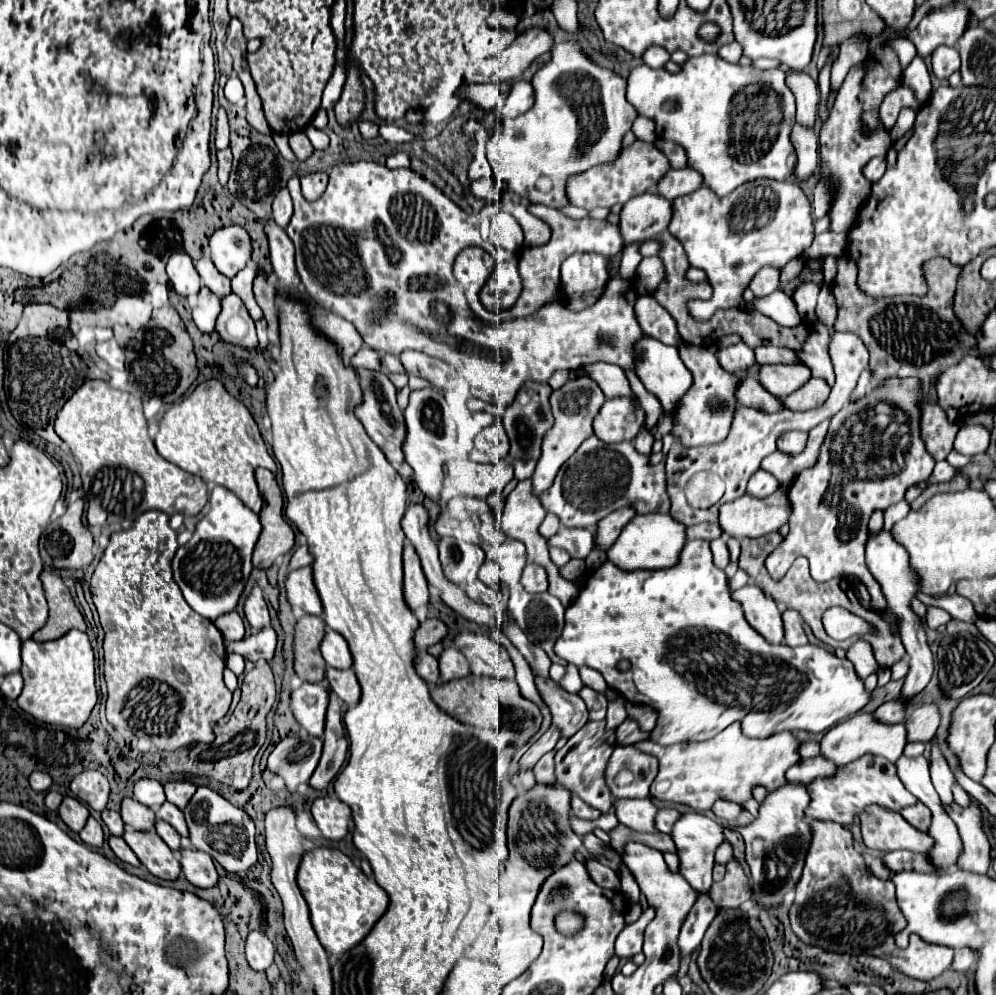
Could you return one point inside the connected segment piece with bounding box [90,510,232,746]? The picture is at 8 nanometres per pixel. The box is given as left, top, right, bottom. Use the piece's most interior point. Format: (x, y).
(151, 633)

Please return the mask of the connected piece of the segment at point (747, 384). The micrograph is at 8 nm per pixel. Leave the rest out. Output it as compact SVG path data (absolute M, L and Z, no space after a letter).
M746 376L746 380L742 380L742 384L738 386L738 402L742 406L758 408L758 410L764 410L764 412L778 412L782 408L782 400L772 396L758 382L756 376Z

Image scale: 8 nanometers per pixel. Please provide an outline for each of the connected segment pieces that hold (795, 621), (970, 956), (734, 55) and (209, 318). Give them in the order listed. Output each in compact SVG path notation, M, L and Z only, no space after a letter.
M788 608L784 612L784 624L786 624L786 640L796 640L798 638L796 630L804 624L804 620L802 620L802 616L796 610Z
M960 948L960 950L956 950L952 968L954 968L954 970L960 970L960 972L968 972L968 968L970 968L974 962L976 962L974 950L970 950L970 948Z
M732 42L732 44L726 44L718 56L722 56L726 62L738 62L742 58L742 46L738 42Z
M202 286L198 292L196 306L192 308L192 316L194 316L196 326L202 332L212 332L216 326L218 312L220 312L220 298L214 296L214 292L210 292L206 286Z

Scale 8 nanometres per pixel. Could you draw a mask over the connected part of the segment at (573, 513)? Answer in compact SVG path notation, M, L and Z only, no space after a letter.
M596 436L582 442L562 464L552 486L540 494L540 500L542 506L554 512L568 528L594 528L604 516L622 506L634 506L638 514L670 512L664 462L650 464L650 454L636 452L632 442L604 444Z

